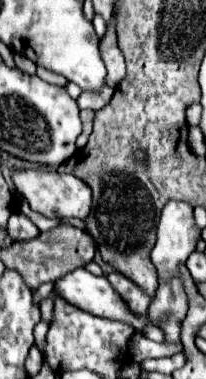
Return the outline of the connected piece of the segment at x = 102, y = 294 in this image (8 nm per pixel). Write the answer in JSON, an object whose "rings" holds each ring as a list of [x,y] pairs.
{"rings":[[[85,268],[73,270],[69,272],[65,278],[55,282],[55,290],[73,306],[93,314],[93,316],[101,316],[101,318],[111,318],[111,320],[119,320],[125,324],[131,324],[135,328],[135,332],[143,334],[143,330],[147,326],[153,326],[153,320],[149,318],[149,314],[145,316],[133,316],[133,312],[129,312],[129,306],[125,304],[125,300],[121,300],[121,296],[117,296],[117,292],[111,288],[109,280],[105,276],[95,276],[91,272],[87,272]]]}

